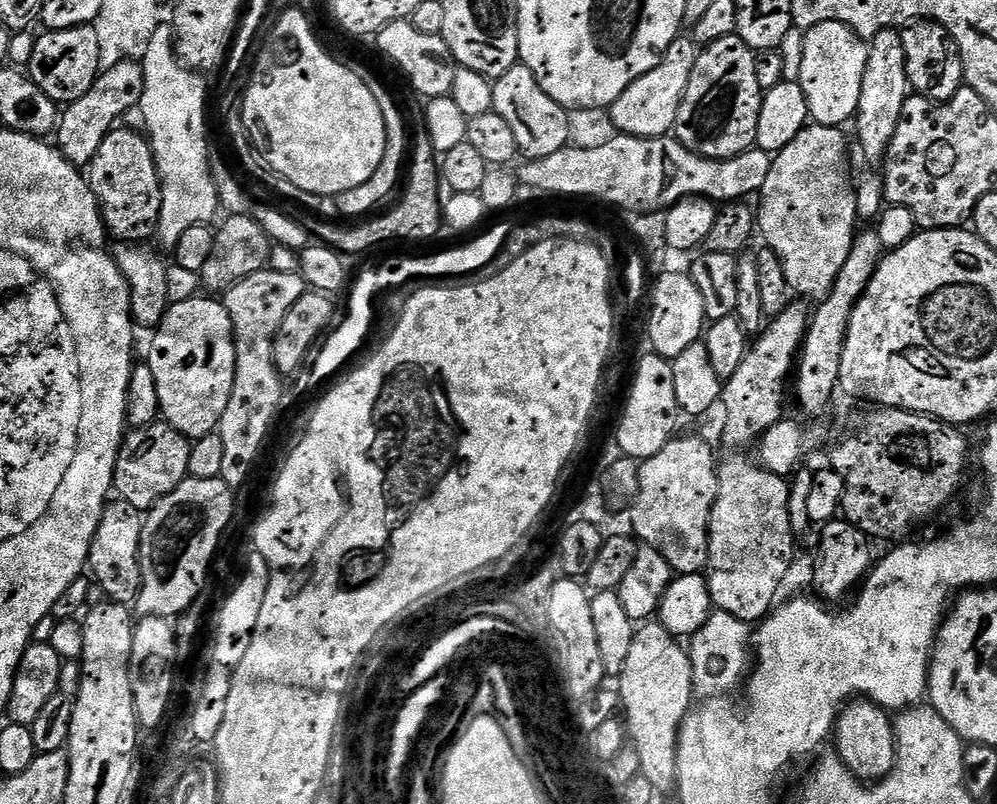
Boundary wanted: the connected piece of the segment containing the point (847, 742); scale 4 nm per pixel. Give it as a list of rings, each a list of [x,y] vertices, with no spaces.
[[[853,698],[836,717],[834,741],[835,755],[859,780],[879,782],[885,780],[896,765],[896,729],[891,715],[873,700]]]

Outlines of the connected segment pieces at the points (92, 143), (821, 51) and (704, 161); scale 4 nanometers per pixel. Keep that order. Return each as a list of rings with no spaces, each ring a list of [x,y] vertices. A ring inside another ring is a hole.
[[[135,59],[118,62],[118,66],[106,68],[97,76],[94,86],[82,94],[82,98],[67,105],[59,113],[58,123],[54,129],[55,147],[70,163],[86,166],[98,154],[98,146],[108,137],[108,133],[117,127],[119,116],[135,109],[142,98],[144,89],[144,65]]]
[[[822,22],[804,32],[802,70],[798,83],[806,94],[809,117],[815,123],[838,128],[855,117],[867,57],[868,44],[849,30],[847,24]]]
[[[618,134],[614,142],[606,142],[606,146],[597,146],[594,150],[569,146],[558,150],[558,154],[550,154],[541,160],[528,160],[518,168],[518,180],[523,187],[525,184],[526,187],[537,188],[540,192],[553,192],[556,196],[589,196],[592,200],[601,200],[604,204],[625,208],[629,214],[663,212],[691,196],[702,196],[713,202],[740,202],[745,198],[755,197],[762,190],[762,186],[766,186],[772,158],[773,153],[753,146],[737,156],[715,160],[690,151],[685,144],[681,144],[671,135],[642,138]]]

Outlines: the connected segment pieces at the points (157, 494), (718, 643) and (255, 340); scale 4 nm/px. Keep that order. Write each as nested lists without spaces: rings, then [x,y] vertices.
[[[167,422],[131,429],[120,443],[120,453],[112,479],[115,495],[130,502],[130,506],[135,508],[153,508],[188,476],[191,449],[189,437],[184,436],[176,428],[171,428]]]
[[[714,610],[710,618],[706,618],[706,626],[694,633],[686,644],[692,667],[693,693],[700,695],[701,692],[704,698],[724,698],[739,684],[741,687],[750,672],[750,645],[753,640],[754,632],[749,621]]]
[[[265,270],[250,274],[223,293],[222,303],[230,314],[232,330],[236,333],[236,352],[244,352],[244,348],[252,348],[252,344],[256,344],[256,348],[272,344],[287,311],[302,298],[305,291],[306,283],[299,271],[278,273]]]

